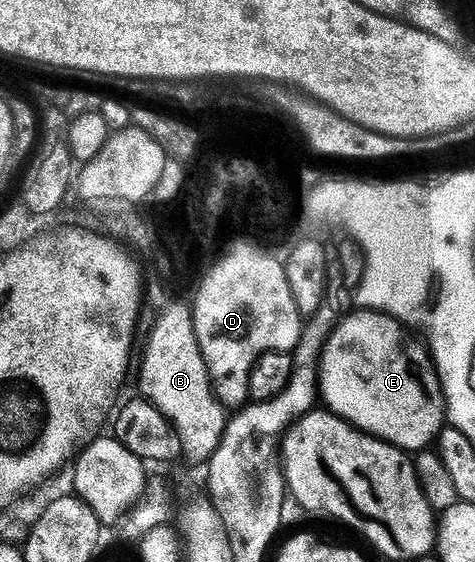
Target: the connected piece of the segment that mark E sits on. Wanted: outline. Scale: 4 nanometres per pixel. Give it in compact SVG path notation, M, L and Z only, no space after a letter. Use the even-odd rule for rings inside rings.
M376 311L357 312L361 313L350 312L333 330L321 356L319 393L329 404L326 405L328 412L398 449L428 450L447 421L445 394L441 391L441 378L437 376L437 366L433 364L430 350L422 342L421 346L415 338L409 337L410 330L396 317Z

